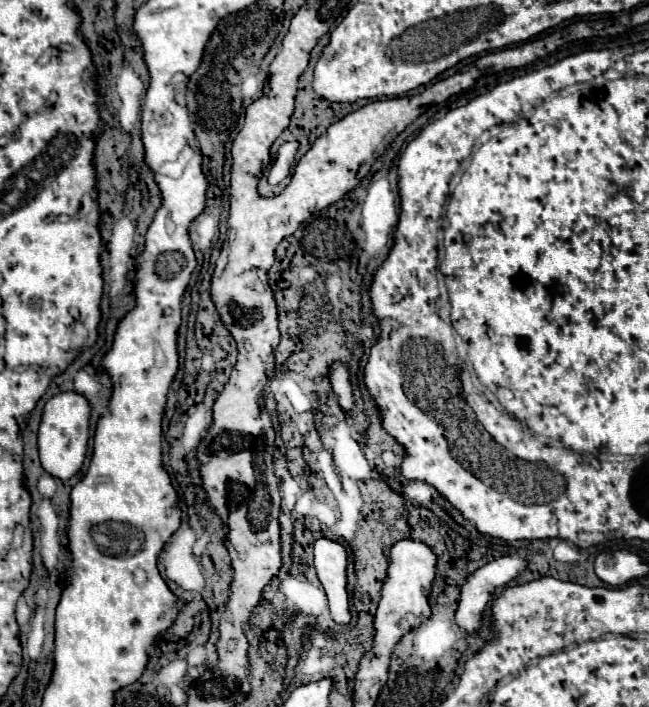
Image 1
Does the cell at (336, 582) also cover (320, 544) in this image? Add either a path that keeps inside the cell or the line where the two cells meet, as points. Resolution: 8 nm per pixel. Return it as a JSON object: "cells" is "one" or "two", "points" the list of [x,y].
{"cells":"one","points":[[330,563]]}

